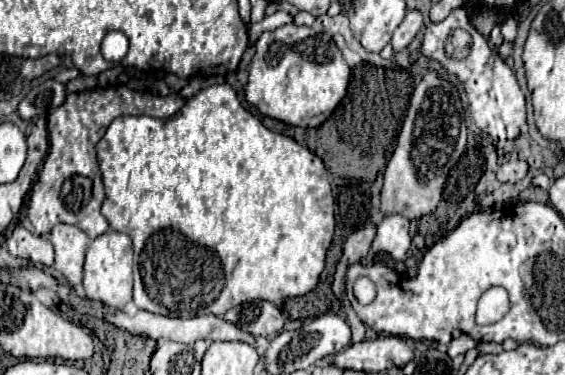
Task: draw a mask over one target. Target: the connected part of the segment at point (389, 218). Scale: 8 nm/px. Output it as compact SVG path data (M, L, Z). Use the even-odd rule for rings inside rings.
M385 215L385 219L377 225L377 235L373 239L373 253L381 255L381 253L389 253L393 255L393 259L403 261L407 251L409 251L409 219L403 215Z

